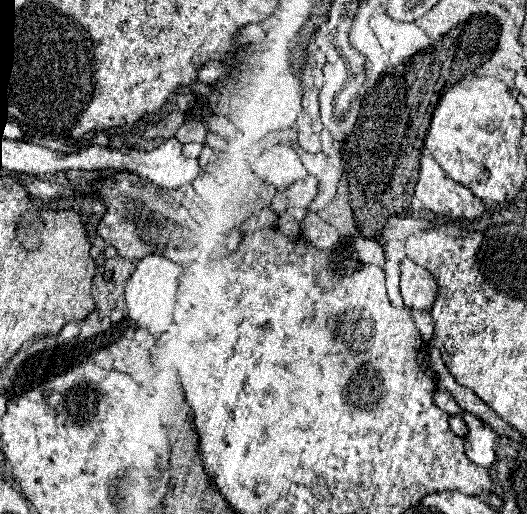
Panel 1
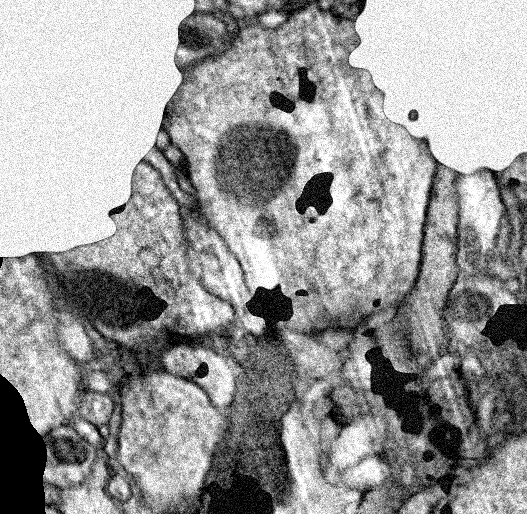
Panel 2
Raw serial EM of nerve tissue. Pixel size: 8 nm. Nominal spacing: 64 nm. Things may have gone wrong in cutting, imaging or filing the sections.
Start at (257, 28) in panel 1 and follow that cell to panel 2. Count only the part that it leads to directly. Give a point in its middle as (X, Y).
(415, 510)

